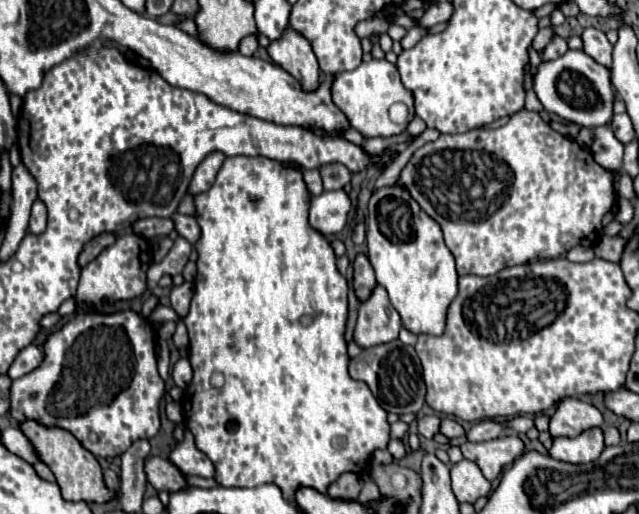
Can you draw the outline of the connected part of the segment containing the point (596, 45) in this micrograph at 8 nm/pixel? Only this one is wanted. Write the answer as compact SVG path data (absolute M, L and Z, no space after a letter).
M587 28L581 34L581 38L583 38L585 54L589 54L593 60L597 60L599 64L609 68L611 66L611 44L609 44L607 36L597 28Z

